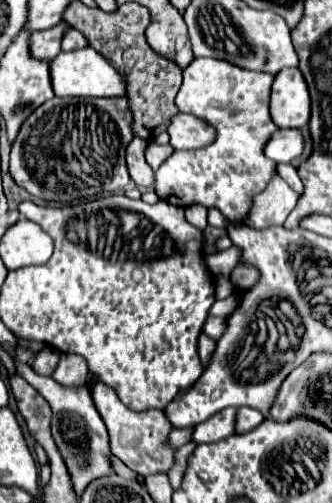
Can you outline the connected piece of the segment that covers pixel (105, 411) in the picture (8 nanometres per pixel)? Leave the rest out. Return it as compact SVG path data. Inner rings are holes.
M94 383L92 385L92 399L96 403L96 409L100 417L106 423L108 437L110 437L110 449L112 455L116 455L124 465L128 465L132 471L140 475L152 475L152 473L168 473L170 467L174 465L174 449L166 445L168 433L172 431L172 425L168 419L162 415L162 411L130 411L120 403L116 391L104 383Z

